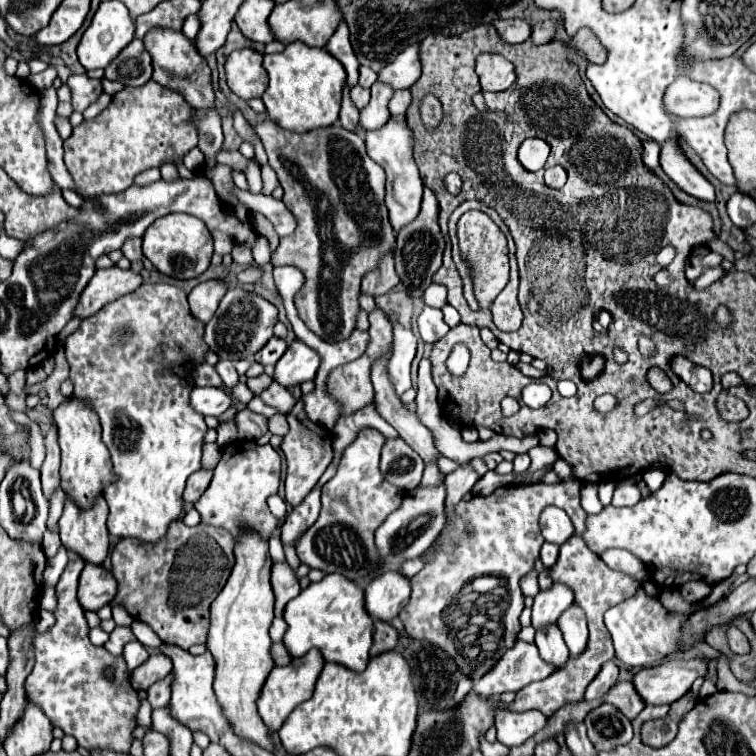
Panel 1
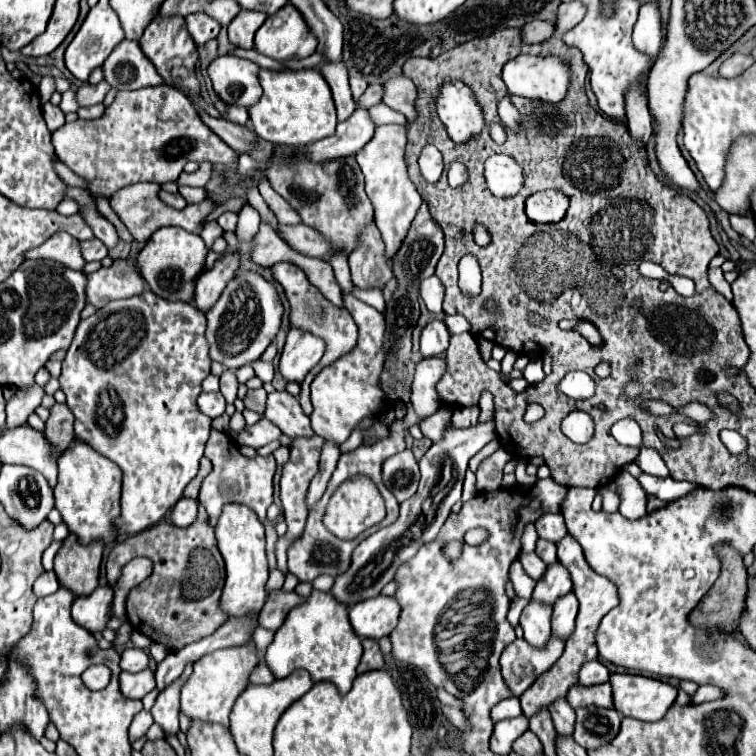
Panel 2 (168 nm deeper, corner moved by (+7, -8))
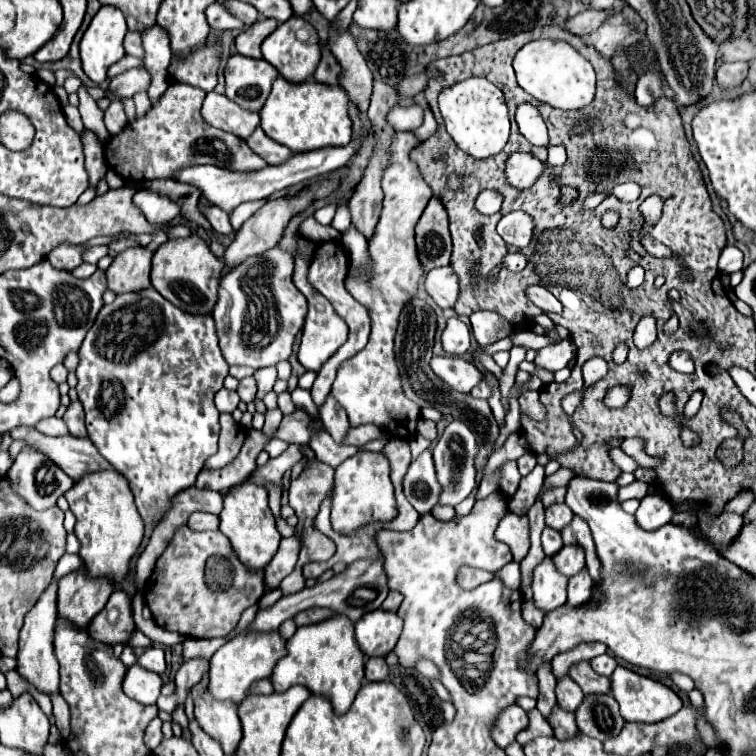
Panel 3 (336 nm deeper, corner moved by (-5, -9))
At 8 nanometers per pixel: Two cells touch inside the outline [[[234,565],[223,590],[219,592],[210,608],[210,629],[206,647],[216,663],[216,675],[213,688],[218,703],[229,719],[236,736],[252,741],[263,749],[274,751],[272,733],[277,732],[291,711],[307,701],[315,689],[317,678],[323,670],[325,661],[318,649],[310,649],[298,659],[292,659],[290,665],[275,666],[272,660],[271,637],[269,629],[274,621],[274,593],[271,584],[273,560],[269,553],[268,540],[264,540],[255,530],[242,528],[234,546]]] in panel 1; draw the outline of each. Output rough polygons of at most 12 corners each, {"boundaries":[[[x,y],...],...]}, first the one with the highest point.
{"boundaries":[[[242,528],[210,608],[213,688],[236,736],[273,752],[257,712],[275,667],[268,540]],[[310,649],[275,666],[257,699],[270,734],[307,701],[325,661]]]}

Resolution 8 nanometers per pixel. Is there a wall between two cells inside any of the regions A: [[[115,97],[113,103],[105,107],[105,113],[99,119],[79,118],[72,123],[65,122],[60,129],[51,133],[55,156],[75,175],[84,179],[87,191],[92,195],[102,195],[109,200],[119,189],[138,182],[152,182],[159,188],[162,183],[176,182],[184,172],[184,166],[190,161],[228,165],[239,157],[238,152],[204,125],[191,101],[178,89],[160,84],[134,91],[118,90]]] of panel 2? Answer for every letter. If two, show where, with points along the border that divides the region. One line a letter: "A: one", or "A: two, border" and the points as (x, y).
A: one

